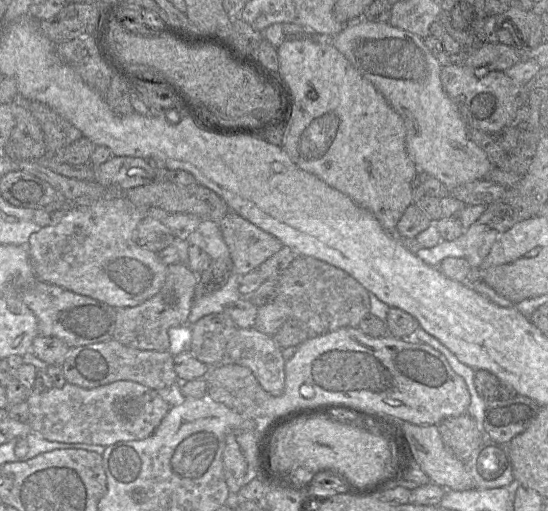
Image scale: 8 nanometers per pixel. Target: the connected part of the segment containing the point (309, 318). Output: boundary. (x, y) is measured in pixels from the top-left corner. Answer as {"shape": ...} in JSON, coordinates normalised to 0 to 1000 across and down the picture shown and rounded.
{"shape":[[[542,501],[507,546],[507,575],[500,589],[529,603],[529,624],[553,632],[564,659],[591,656],[624,640],[653,640],[657,628],[675,611],[673,571],[630,530],[568,501]]]}

